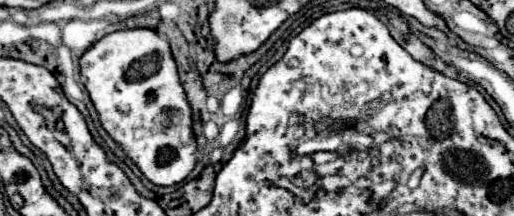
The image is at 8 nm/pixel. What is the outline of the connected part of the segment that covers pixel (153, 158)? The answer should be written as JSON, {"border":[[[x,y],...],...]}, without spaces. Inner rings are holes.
{"border":[[[147,27],[115,31],[99,39],[91,49],[87,49],[79,63],[81,73],[87,77],[85,87],[99,113],[101,125],[113,137],[113,141],[127,147],[131,161],[143,171],[143,175],[151,183],[165,187],[181,183],[195,167],[197,143],[193,135],[191,105],[181,87],[169,41]]]}

